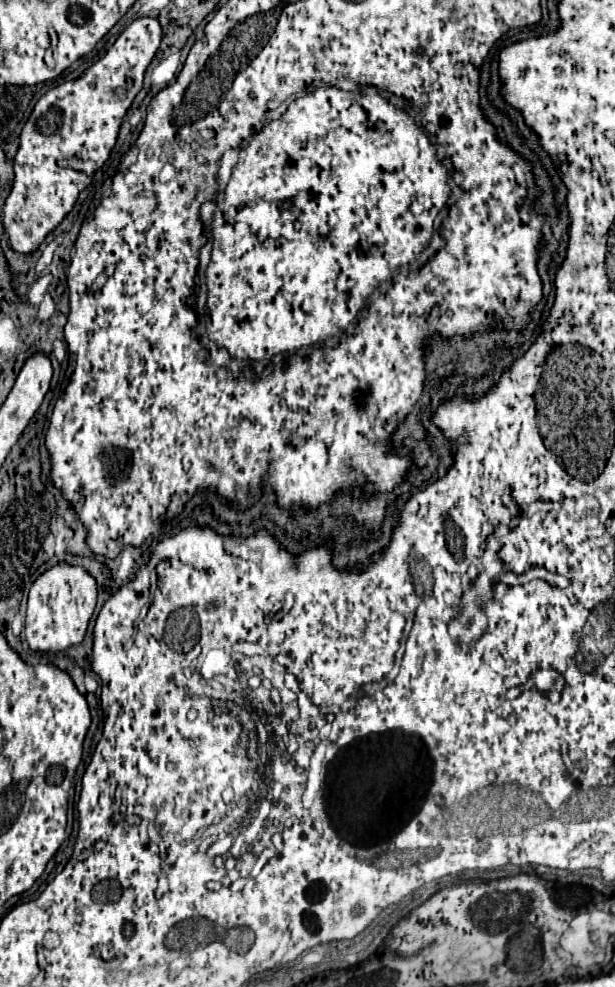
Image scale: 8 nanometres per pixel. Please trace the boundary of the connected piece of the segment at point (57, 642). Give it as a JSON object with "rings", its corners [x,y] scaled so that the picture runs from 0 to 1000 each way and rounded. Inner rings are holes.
{"rings":[[[93,571],[67,582],[50,598],[41,626],[41,646],[54,661],[102,661],[135,650],[158,612],[158,592],[132,573]]]}

